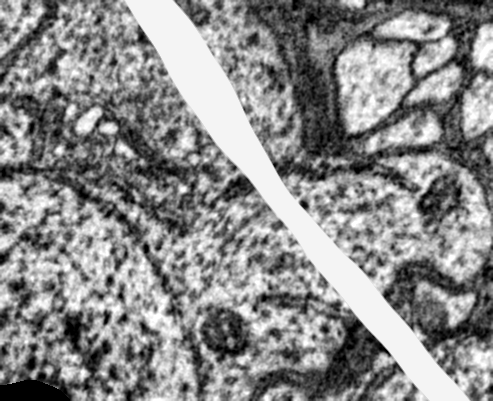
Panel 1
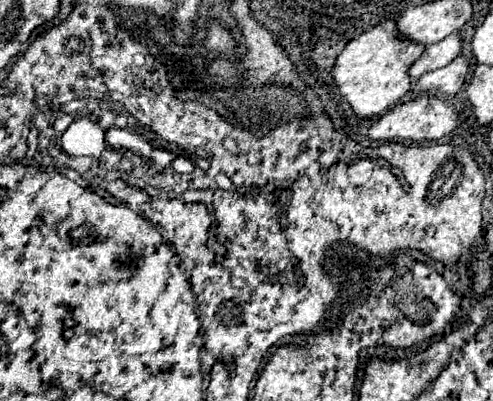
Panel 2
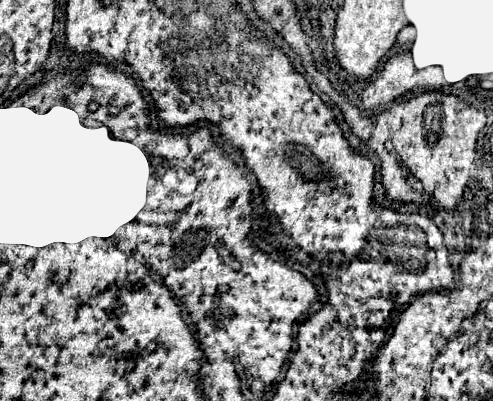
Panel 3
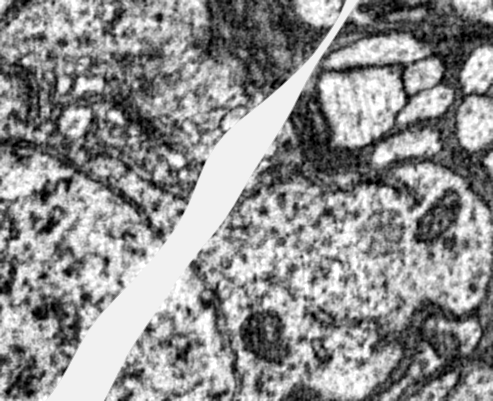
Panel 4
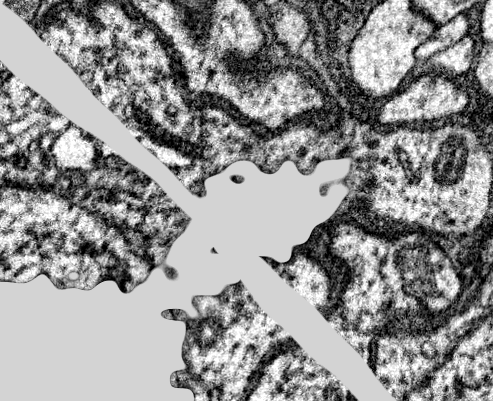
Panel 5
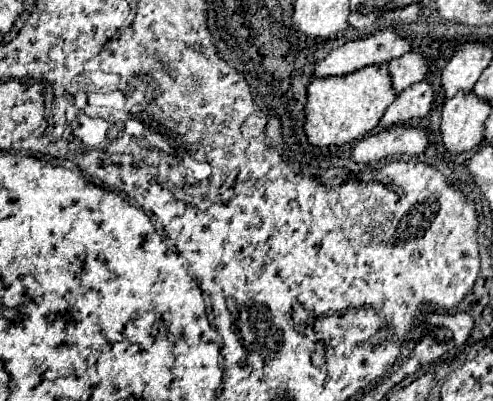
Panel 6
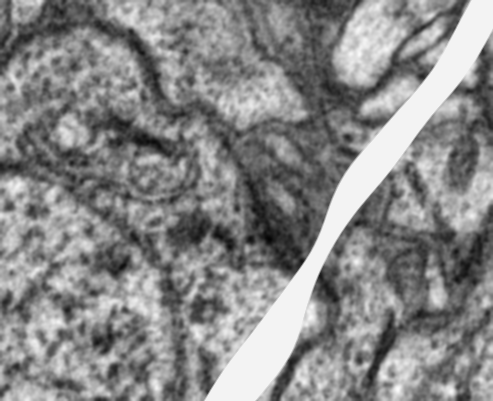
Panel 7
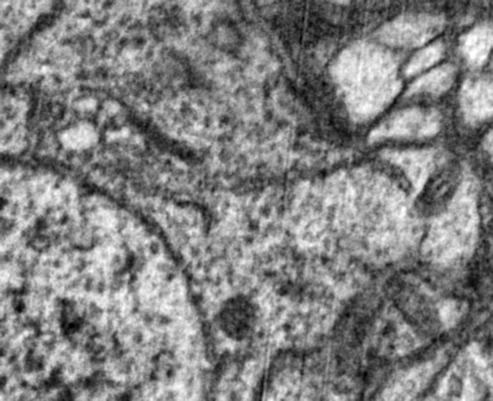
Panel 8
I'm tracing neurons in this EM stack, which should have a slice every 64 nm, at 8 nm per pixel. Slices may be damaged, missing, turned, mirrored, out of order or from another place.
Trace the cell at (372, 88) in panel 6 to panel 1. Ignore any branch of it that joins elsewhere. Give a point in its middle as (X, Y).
(371, 84)

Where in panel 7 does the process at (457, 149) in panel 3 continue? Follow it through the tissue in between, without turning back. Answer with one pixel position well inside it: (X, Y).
(448, 184)

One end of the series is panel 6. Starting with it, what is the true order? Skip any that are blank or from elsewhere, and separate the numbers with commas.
6, 4, 1, 8, 2, 5, 7, 3

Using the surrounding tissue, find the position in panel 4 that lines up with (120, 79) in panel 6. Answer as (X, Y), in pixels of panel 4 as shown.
(108, 65)

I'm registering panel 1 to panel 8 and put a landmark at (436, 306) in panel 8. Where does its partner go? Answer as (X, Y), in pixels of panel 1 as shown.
(443, 296)

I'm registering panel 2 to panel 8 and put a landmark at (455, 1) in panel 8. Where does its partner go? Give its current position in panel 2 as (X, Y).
(464, 1)

